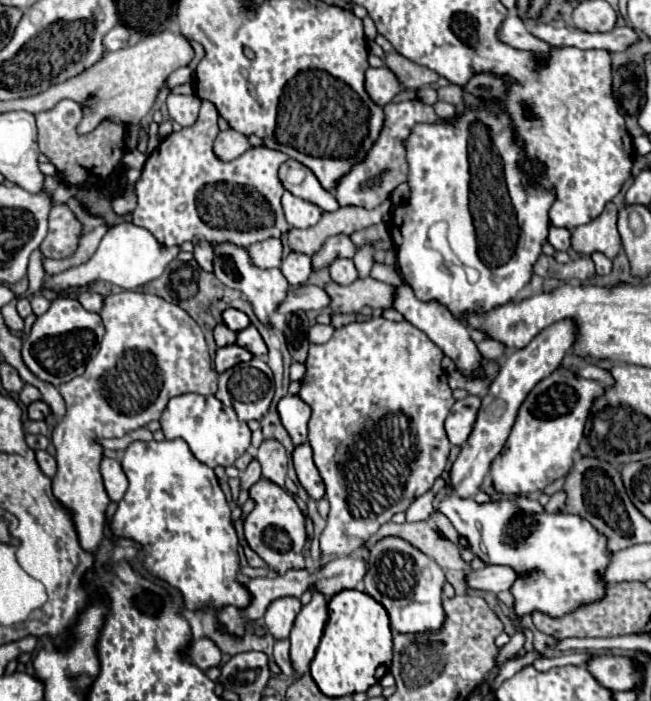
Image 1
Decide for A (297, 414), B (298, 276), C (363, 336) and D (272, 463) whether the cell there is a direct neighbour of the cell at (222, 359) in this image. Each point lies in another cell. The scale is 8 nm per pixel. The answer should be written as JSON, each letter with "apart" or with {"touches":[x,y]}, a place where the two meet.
{"A":"apart","B":"apart","C":"apart","D":"apart"}

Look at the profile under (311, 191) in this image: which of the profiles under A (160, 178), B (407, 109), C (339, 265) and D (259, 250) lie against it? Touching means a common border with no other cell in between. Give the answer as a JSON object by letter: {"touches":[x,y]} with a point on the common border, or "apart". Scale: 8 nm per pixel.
{"A":{"touches":[278,174]},"B":{"touches":[336,198]},"C":"apart","D":"apart"}

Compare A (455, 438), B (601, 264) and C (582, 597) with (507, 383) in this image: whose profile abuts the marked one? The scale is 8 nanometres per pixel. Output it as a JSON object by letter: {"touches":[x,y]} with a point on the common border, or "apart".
{"A":{"touches":[474,422]},"B":"apart","C":{"touches":[459,496]}}

